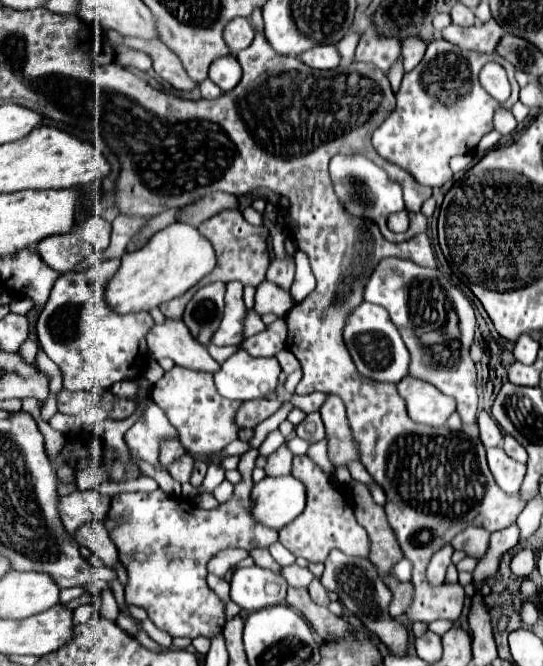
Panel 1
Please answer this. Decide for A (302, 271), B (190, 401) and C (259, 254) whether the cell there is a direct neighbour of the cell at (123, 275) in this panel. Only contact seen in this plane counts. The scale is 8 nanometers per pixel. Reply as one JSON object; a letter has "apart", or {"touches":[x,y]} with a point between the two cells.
{"A":"apart","B":"apart","C":{"touches":[214,254]}}

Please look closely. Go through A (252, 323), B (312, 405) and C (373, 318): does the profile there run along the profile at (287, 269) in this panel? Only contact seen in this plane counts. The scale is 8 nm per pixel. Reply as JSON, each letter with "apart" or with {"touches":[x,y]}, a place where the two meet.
{"A":"apart","B":"apart","C":"apart"}

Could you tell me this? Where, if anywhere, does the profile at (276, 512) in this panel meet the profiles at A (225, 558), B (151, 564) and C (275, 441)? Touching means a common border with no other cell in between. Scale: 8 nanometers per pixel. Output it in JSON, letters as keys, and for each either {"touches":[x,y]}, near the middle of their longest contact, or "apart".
{"A":"apart","B":{"touches":[255,518]},"C":"apart"}

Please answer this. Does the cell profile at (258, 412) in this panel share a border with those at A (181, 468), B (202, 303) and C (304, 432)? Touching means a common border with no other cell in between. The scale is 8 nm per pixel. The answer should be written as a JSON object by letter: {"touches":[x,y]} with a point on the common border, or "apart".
{"A":"apart","B":"apart","C":"apart"}

